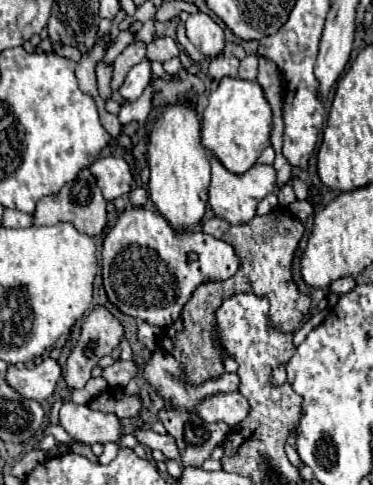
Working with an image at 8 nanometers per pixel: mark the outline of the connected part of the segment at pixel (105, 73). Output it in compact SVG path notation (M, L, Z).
M102 62L96 64L96 76L98 76L98 90L100 90L100 96L104 100L110 98L112 90L110 90L110 76L112 76L112 68L104 68Z

